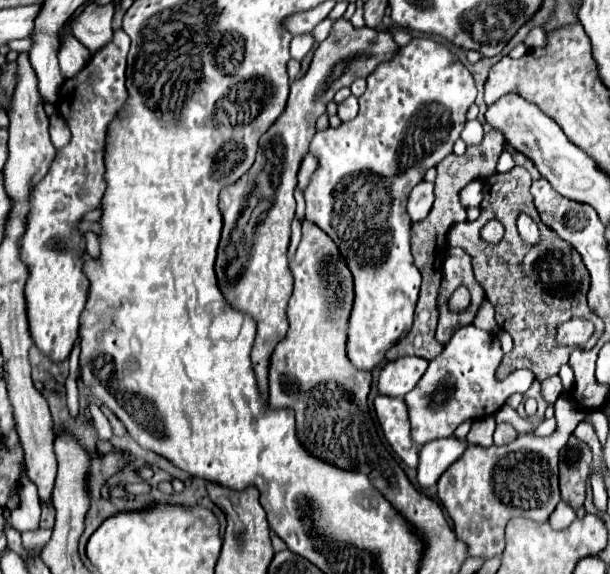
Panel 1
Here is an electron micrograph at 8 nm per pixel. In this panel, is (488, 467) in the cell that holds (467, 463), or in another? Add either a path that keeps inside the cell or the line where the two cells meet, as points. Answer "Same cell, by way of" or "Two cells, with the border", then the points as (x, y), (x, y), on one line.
Same cell, by way of (470, 467)

